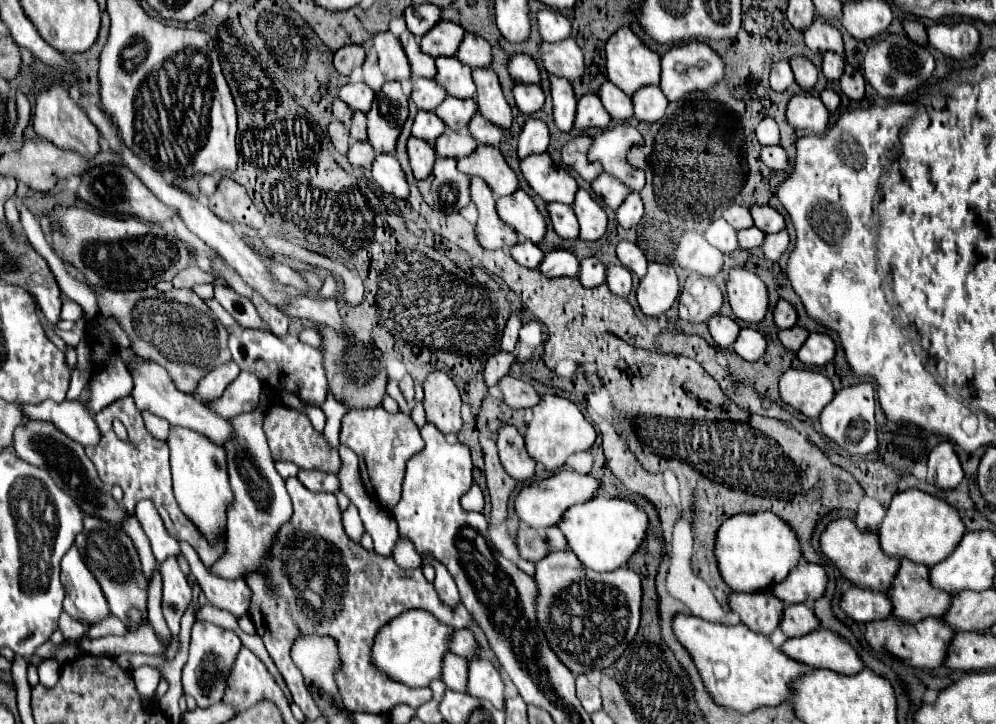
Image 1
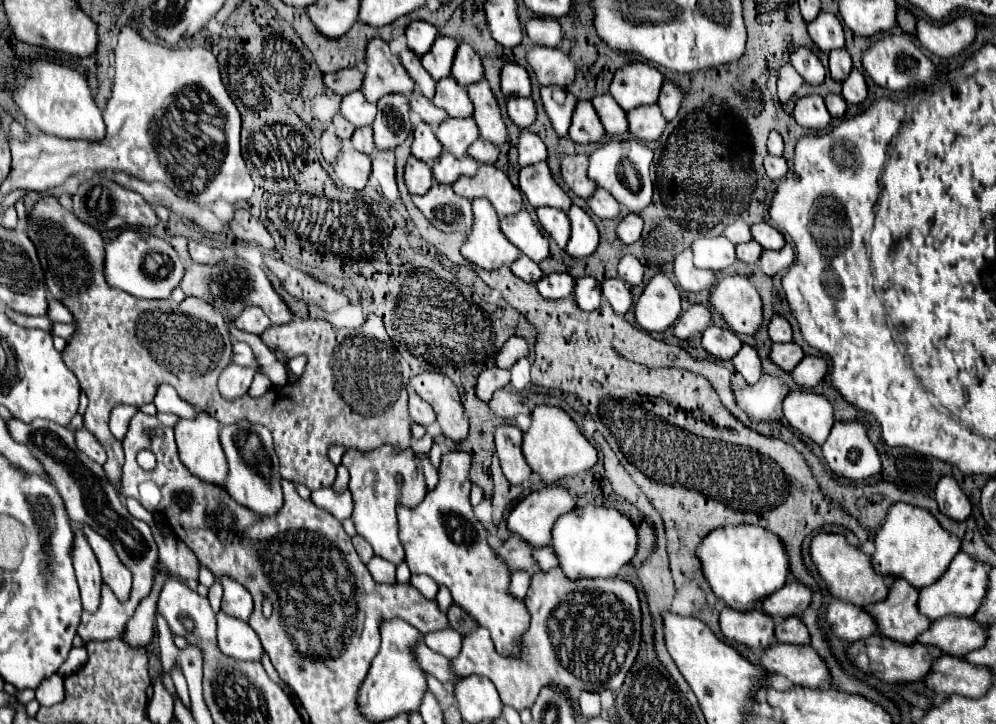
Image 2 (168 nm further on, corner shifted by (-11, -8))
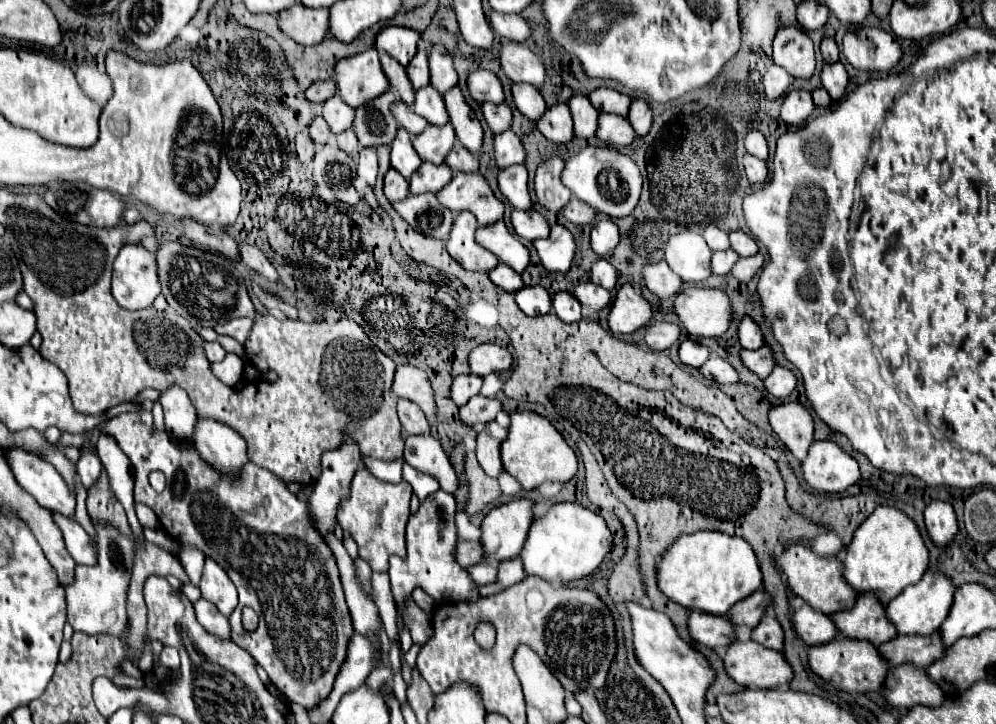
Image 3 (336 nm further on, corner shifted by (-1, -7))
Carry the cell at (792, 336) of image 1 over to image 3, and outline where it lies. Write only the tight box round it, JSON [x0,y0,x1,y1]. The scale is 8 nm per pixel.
[740,347,774,379]

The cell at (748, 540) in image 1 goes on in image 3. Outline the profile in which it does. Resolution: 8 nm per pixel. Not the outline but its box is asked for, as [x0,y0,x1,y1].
[656,531,762,615]

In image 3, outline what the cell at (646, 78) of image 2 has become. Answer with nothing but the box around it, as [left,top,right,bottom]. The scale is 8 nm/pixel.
[588,89,632,115]

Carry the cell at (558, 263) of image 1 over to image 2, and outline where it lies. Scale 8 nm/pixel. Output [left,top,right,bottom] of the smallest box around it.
[536,272,574,300]

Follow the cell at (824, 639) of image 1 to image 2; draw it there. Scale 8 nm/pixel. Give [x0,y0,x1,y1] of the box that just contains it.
[762,644,832,688]

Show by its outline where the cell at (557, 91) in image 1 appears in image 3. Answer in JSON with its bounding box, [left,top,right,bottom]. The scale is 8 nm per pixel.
[510,83,546,121]

